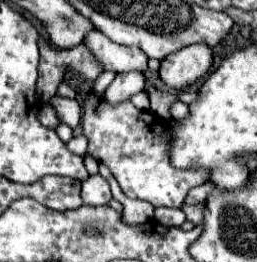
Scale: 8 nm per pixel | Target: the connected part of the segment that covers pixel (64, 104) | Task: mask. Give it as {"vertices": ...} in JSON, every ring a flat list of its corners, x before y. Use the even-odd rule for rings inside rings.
{"vertices":[[53,97,51,105,55,105,55,109,59,113,59,119,65,125,69,125,71,129,79,127,79,121,81,121,81,105,79,105,79,101,63,99,63,97]]}

